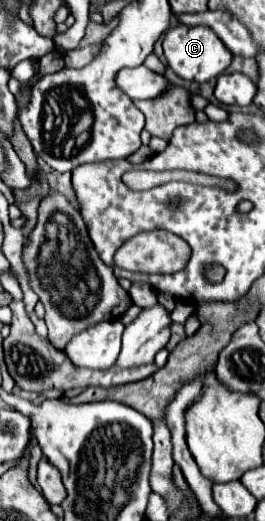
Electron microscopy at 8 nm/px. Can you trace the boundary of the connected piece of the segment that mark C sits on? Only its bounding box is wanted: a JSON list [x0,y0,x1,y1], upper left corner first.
[163,23,233,83]

